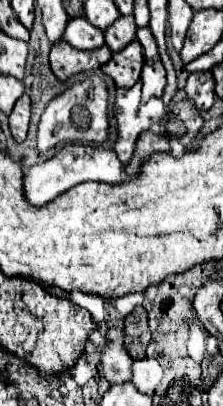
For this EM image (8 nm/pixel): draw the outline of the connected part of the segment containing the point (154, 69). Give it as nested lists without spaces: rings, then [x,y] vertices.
[[[149,27],[137,29],[137,39],[143,45],[145,65],[141,73],[143,83],[143,97],[149,101],[149,97],[161,97],[165,87],[165,69],[161,65],[161,57],[157,53],[157,43],[153,41],[153,33],[149,33]]]

